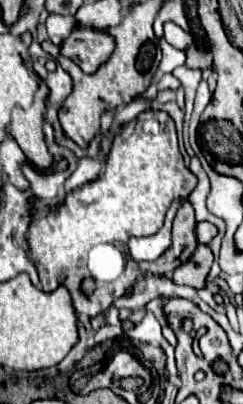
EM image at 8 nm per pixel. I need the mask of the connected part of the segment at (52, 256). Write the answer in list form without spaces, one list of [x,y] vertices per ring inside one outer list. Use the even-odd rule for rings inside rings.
[[[146,110],[114,136],[112,148],[106,156],[104,174],[80,188],[68,192],[56,210],[48,214],[36,214],[28,226],[28,256],[38,270],[42,288],[54,292],[60,284],[68,286],[84,312],[94,318],[106,312],[120,296],[130,294],[134,280],[116,284],[98,284],[96,290],[86,296],[80,286],[90,276],[86,268],[88,250],[94,244],[106,242],[114,246],[126,246],[136,236],[156,234],[168,212],[168,206],[182,194],[196,186],[194,174],[186,168],[178,150],[175,123],[160,110]]]

